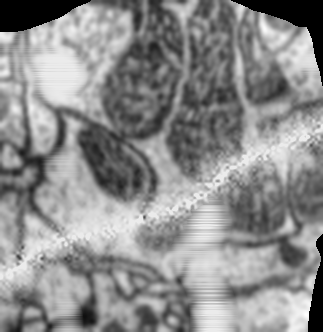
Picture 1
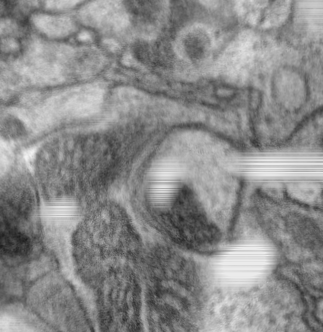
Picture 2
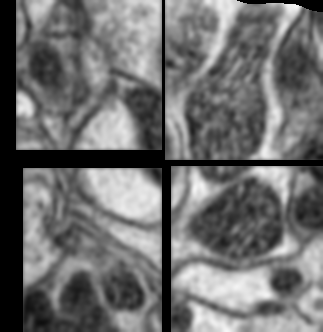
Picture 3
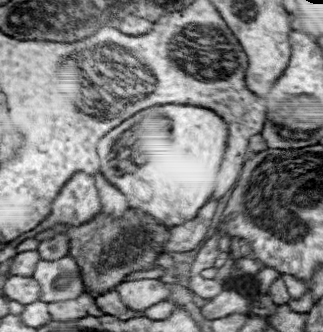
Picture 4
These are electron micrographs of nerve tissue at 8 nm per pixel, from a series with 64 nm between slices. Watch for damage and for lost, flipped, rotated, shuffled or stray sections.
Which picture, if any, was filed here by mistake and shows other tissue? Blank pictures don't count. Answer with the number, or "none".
none

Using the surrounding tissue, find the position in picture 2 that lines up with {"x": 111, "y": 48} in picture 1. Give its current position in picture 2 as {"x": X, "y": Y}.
{"x": 219, "y": 331}

